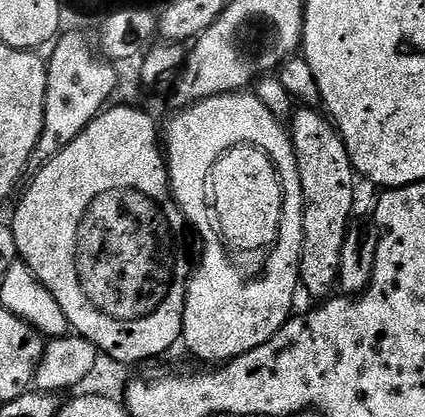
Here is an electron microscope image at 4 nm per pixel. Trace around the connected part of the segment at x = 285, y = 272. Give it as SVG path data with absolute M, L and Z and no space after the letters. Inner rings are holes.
M241 90L230 95L214 95L180 111L183 112L168 125L167 131L165 127L165 158L171 192L183 218L194 230L196 227L205 231L213 243L212 251L204 253L203 264L196 271L194 268L189 279L181 343L207 365L222 365L265 345L292 318L295 290L298 292L301 287L301 181L288 128L261 105L258 94ZM231 143L243 143L243 147L231 147Z

